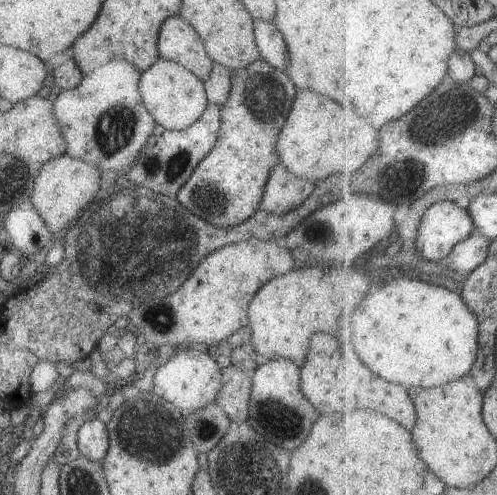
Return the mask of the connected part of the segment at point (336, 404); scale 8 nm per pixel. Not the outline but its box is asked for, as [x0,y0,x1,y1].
[299,334,417,430]

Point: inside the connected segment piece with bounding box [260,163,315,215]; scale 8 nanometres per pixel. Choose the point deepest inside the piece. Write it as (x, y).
(283, 191)

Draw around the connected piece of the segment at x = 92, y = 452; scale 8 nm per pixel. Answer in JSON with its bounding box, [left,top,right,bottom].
[76,418,109,462]

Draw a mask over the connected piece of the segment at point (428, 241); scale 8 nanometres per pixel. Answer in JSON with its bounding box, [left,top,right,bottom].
[415,201,477,265]

